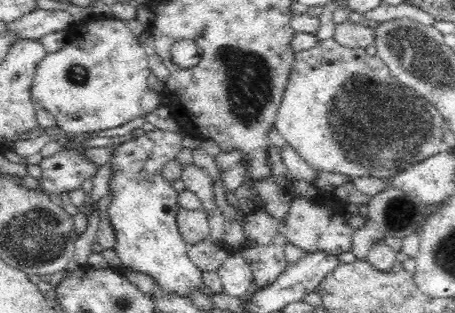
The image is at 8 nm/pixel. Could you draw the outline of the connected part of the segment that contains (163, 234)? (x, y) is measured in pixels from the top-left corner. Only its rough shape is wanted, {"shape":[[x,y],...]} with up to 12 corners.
{"shape":[[181,133],[113,147],[108,218],[121,265],[188,297],[202,270],[161,170]]}

